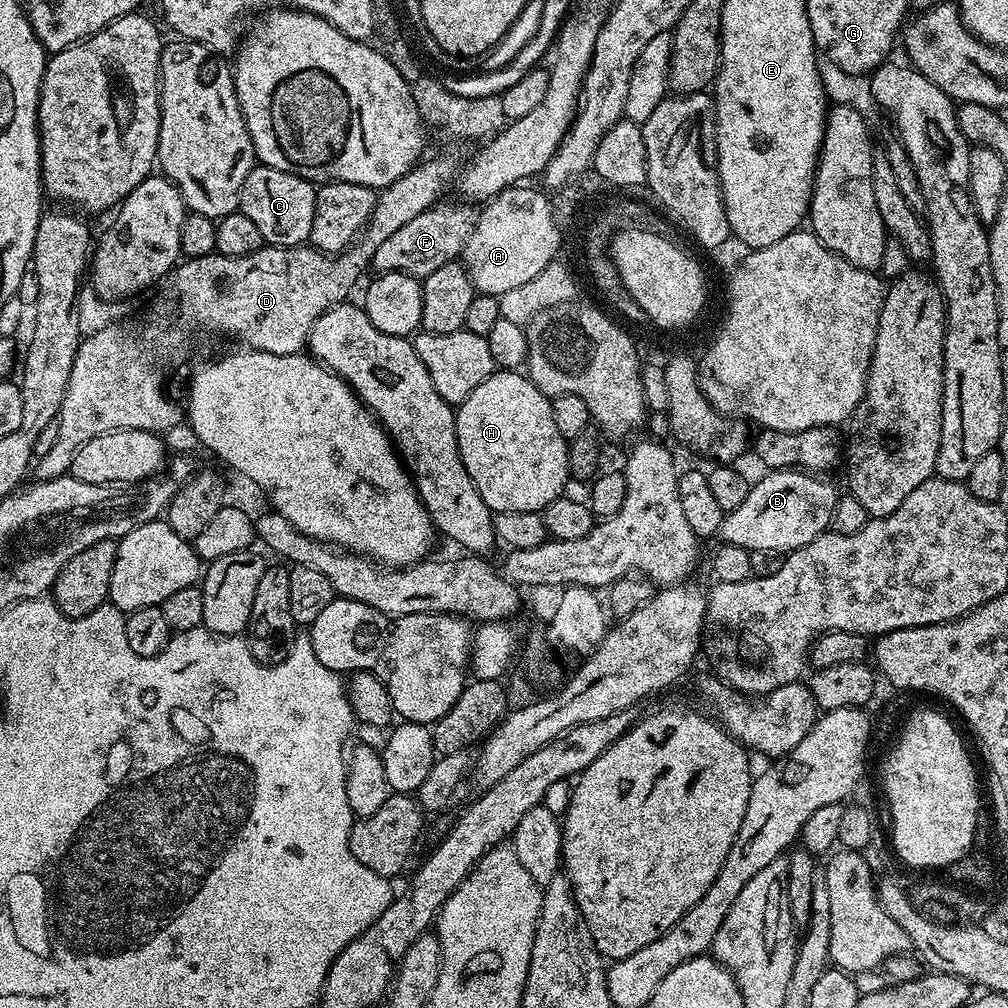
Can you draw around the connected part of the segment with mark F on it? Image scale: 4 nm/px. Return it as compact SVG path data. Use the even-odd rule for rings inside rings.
M441 203L428 208L418 214L418 218L406 222L406 226L401 226L395 234L390 234L390 238L386 238L386 242L382 242L382 246L374 250L371 271L376 274L401 272L407 276L423 278L438 270L438 266L446 266L446 262L457 259L463 253L470 234L476 229L478 215L477 209L471 203L459 203Z

